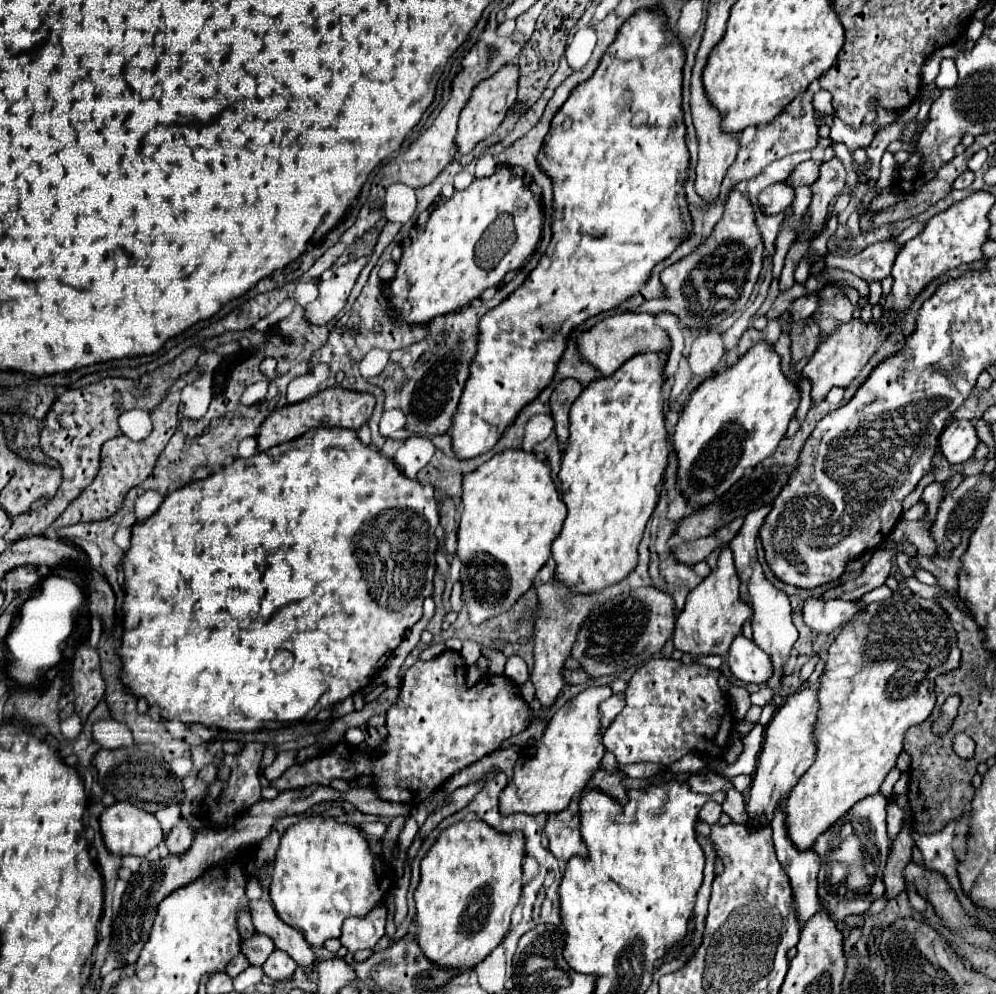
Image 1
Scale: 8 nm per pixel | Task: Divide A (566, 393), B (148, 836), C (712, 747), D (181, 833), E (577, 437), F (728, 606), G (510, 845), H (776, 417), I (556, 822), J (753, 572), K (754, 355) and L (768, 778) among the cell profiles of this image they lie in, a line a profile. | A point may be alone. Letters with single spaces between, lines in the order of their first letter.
A
B
C
D
E
F
G
H K
I
J
L

